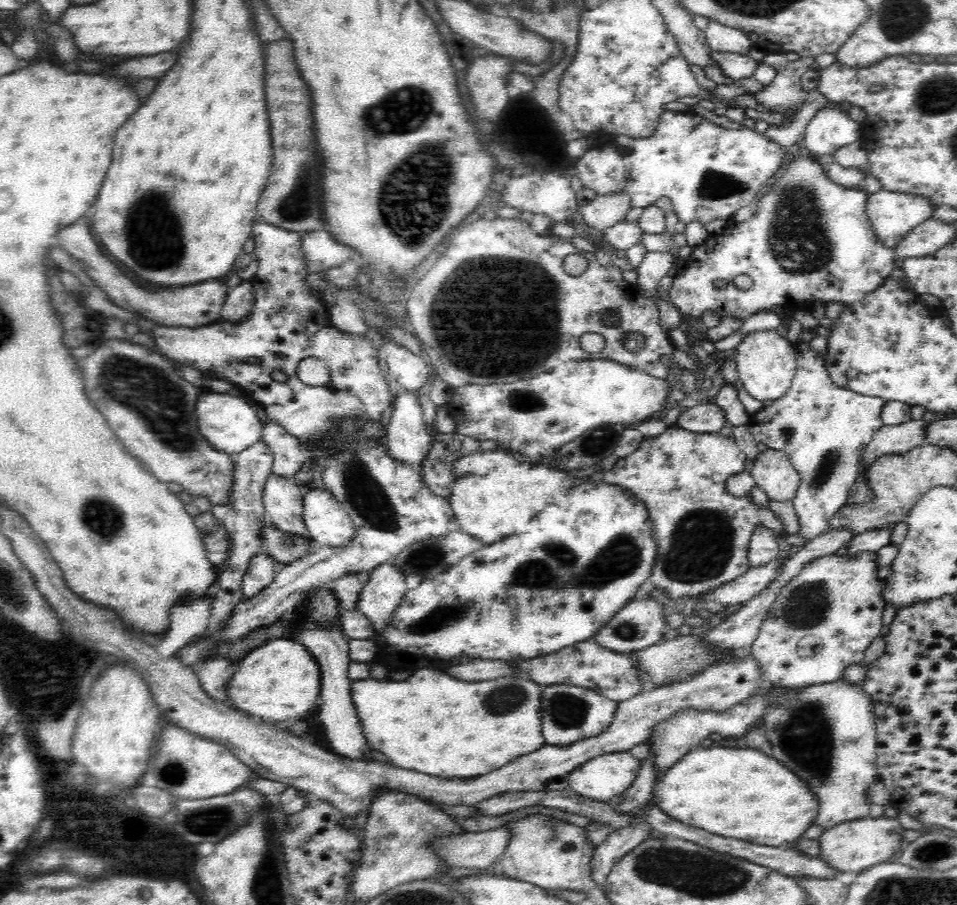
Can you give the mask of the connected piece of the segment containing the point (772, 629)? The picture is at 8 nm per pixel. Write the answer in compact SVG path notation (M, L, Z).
M875 551L858 552L856 556L821 556L802 569L783 586L749 648L750 655L758 661L765 684L794 688L843 679L848 666L865 664L864 652L882 630L882 612L886 604L882 596L884 583L877 574Z

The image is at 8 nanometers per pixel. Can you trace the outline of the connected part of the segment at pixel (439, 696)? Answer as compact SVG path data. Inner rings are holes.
M422 668L404 682L390 682L385 678L352 681L351 697L366 742L374 751L383 752L392 765L442 779L473 779L486 776L517 756L547 743L541 733L543 687L530 678L509 676L464 682L440 670Z

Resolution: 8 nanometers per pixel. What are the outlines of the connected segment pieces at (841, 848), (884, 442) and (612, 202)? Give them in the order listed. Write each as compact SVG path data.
M864 818L849 820L825 830L818 838L821 852L818 856L830 863L839 873L859 873L875 864L887 861L898 849L904 847L904 828L896 818Z
M911 419L900 425L885 425L880 428L862 453L862 460L859 462L862 472L882 455L902 455L915 446L924 445L928 424L930 423L922 419Z
M597 194L580 212L586 226L602 231L622 221L631 208L629 194Z

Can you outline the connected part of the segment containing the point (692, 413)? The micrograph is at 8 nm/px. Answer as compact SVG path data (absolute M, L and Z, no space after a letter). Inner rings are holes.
M692 403L684 411L673 426L689 432L719 433L726 425L726 415L716 403Z

